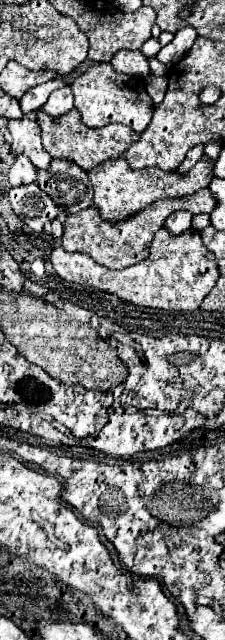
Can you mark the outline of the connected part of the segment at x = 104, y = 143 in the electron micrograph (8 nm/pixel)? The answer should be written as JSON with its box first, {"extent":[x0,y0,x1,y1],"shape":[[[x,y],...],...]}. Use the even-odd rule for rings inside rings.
{"extent":[36,109,140,171],"shape":[[[76,109],[68,111],[66,115],[58,117],[58,123],[42,113],[42,111],[36,111],[36,121],[40,123],[40,129],[42,129],[42,145],[44,149],[52,155],[52,157],[58,157],[58,159],[70,159],[74,161],[76,165],[80,165],[84,171],[86,169],[92,169],[96,167],[100,161],[108,161],[108,159],[118,159],[132,143],[136,143],[136,139],[140,135],[136,135],[132,129],[124,129],[124,125],[106,125],[106,127],[100,127],[100,129],[88,129],[82,119],[80,119],[80,113]]]}

